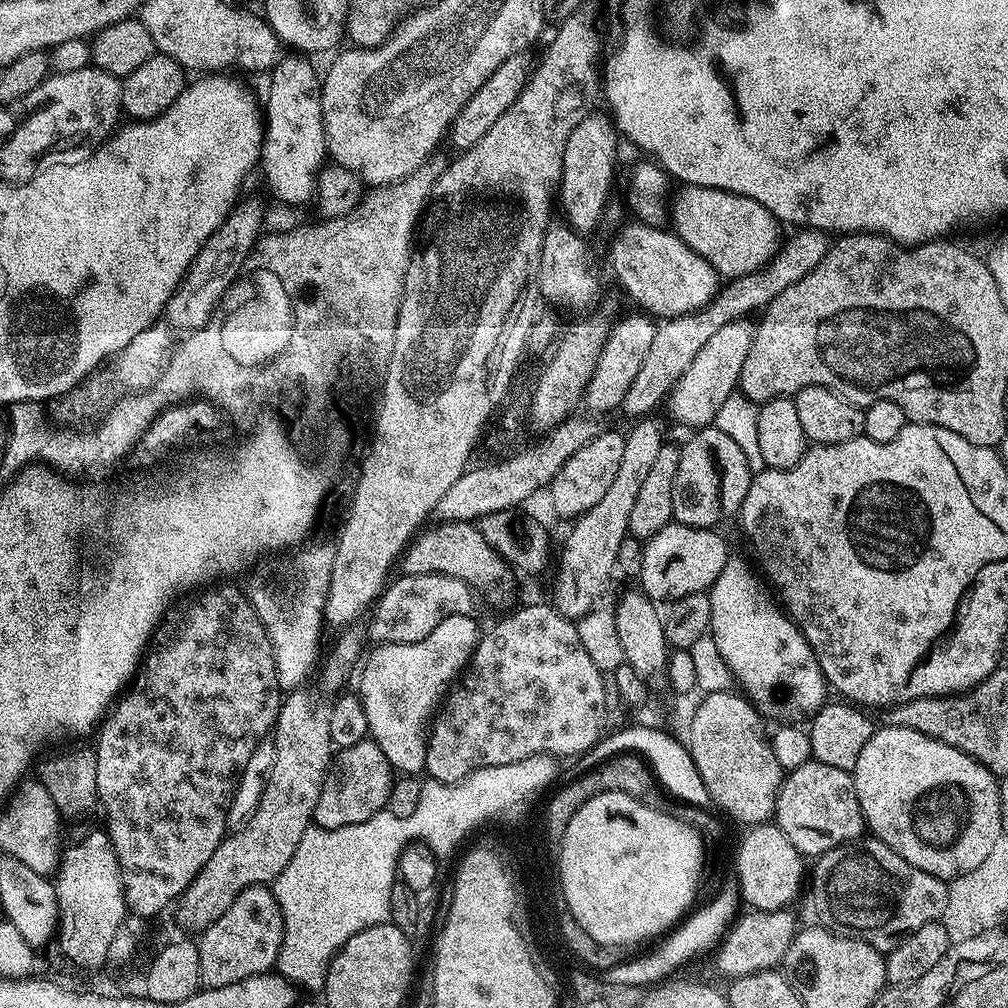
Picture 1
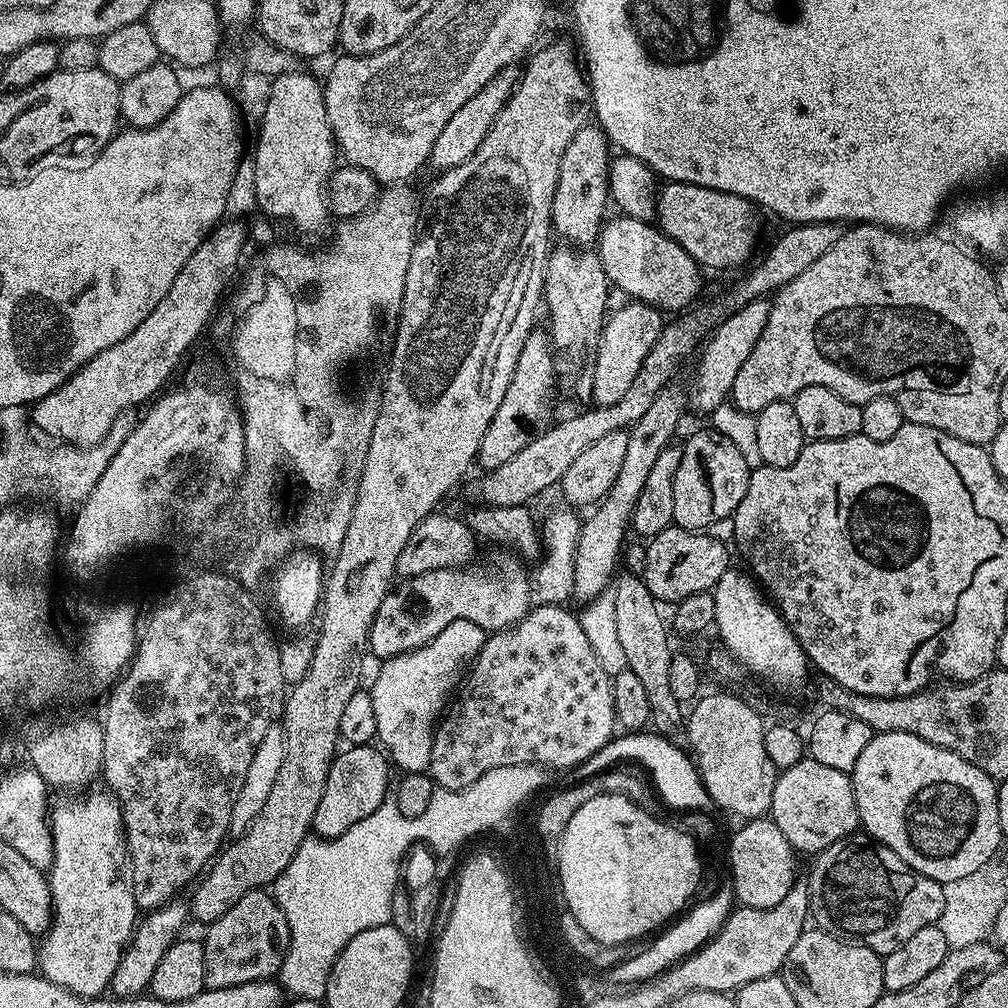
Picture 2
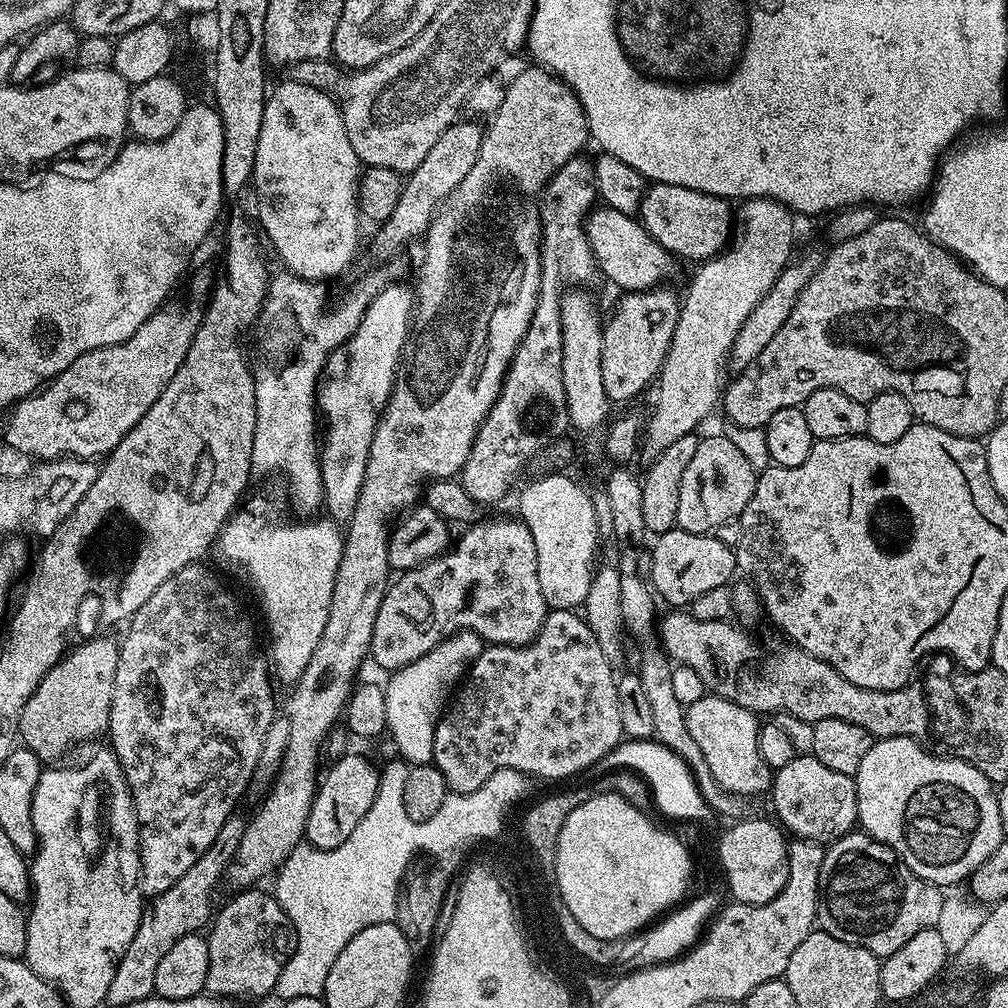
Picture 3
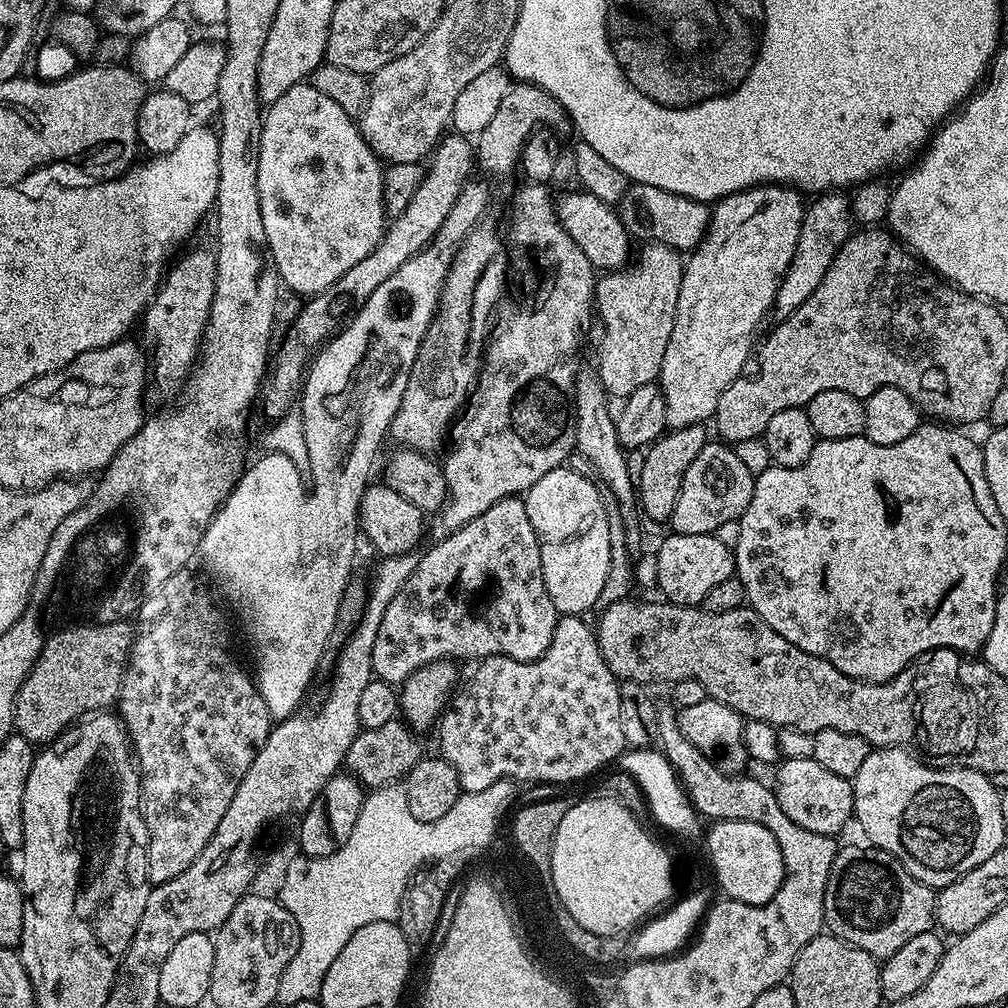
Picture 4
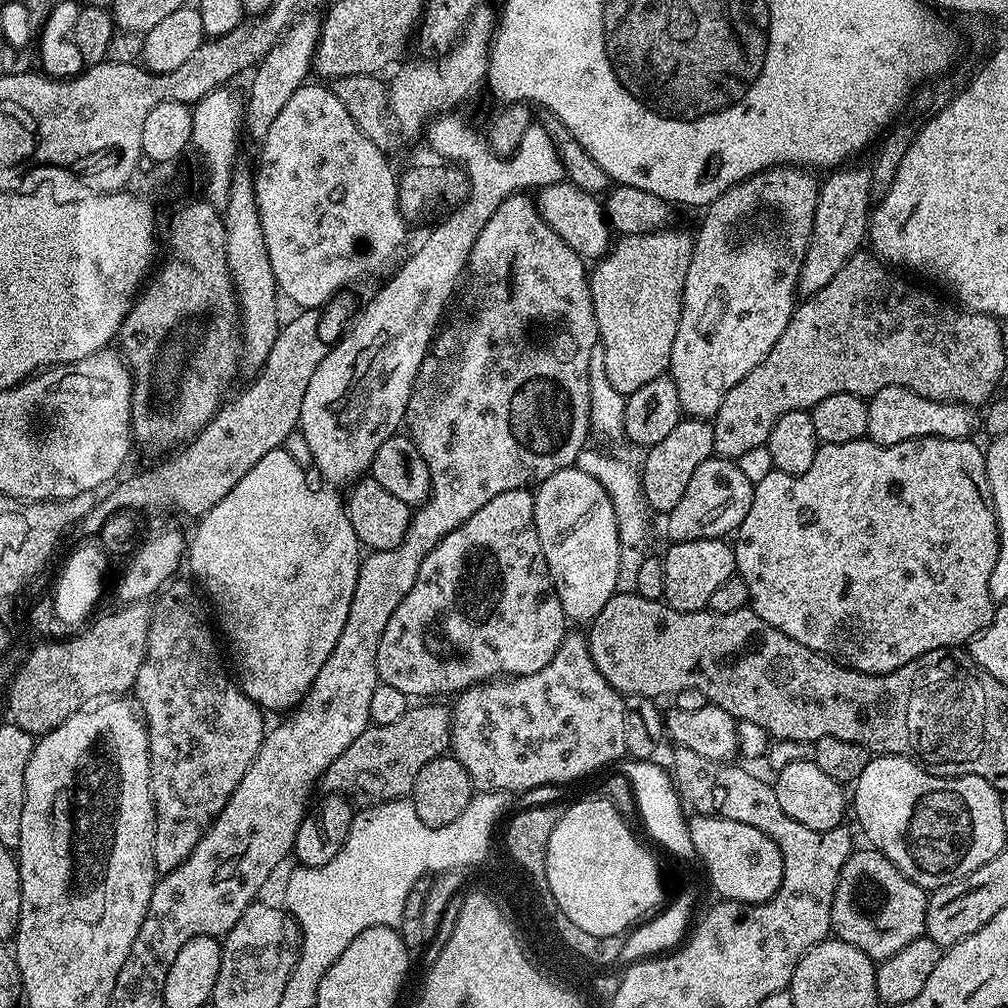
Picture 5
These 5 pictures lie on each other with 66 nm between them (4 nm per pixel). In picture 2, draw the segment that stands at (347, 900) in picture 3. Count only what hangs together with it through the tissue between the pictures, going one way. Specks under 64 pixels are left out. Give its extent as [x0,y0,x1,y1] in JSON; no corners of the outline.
[274,764,545,1001]

